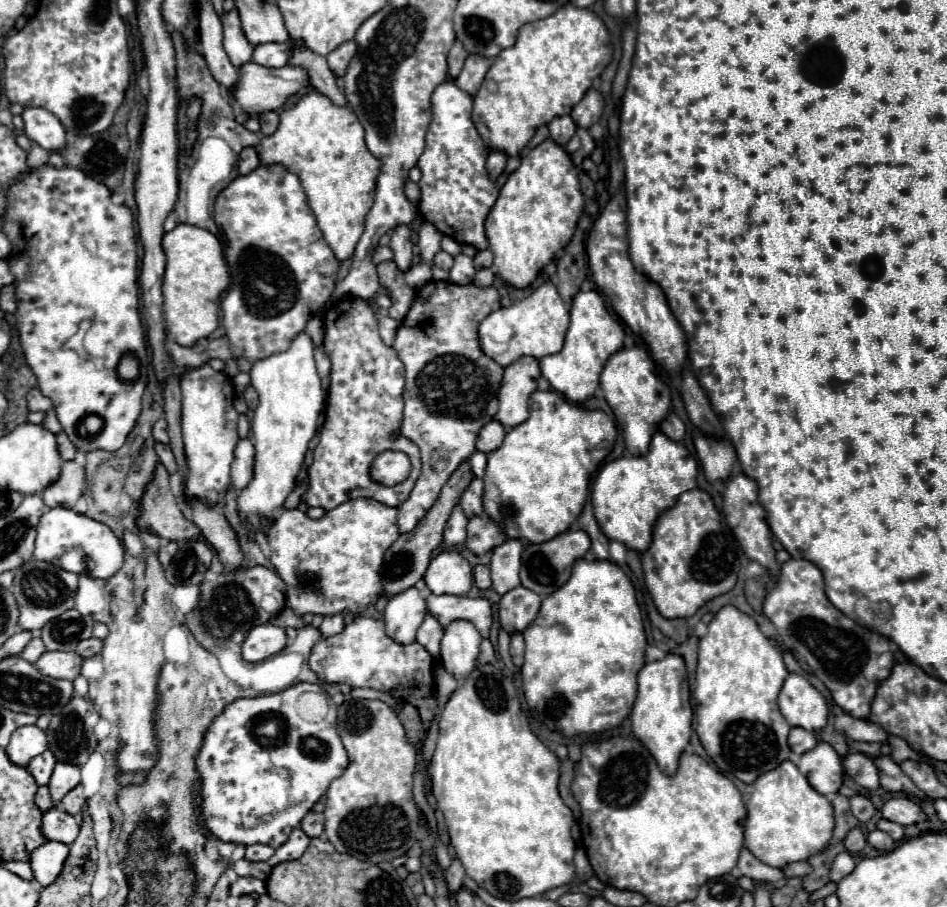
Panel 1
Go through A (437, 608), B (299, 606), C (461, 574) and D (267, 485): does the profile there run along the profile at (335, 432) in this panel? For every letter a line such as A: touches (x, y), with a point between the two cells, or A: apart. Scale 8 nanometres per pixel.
A: apart
B: touches (363, 497)
C: apart
D: touches (325, 401)

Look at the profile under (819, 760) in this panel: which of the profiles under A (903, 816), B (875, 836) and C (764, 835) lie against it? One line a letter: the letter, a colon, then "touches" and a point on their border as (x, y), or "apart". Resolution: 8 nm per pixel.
A: apart
B: apart
C: touches (808, 781)

